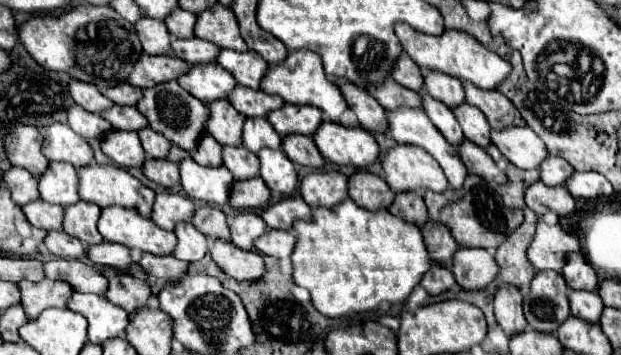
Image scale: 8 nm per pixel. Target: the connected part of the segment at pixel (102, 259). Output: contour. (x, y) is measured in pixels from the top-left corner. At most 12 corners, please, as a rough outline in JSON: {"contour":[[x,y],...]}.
{"contour":[[119,243],[87,247],[87,259],[127,271],[129,249]]}

